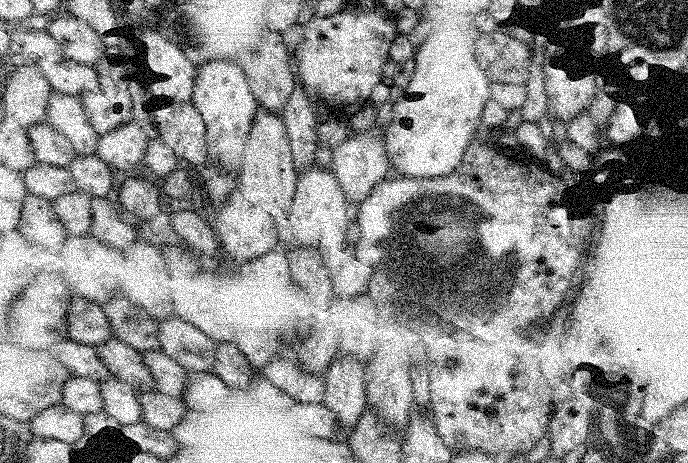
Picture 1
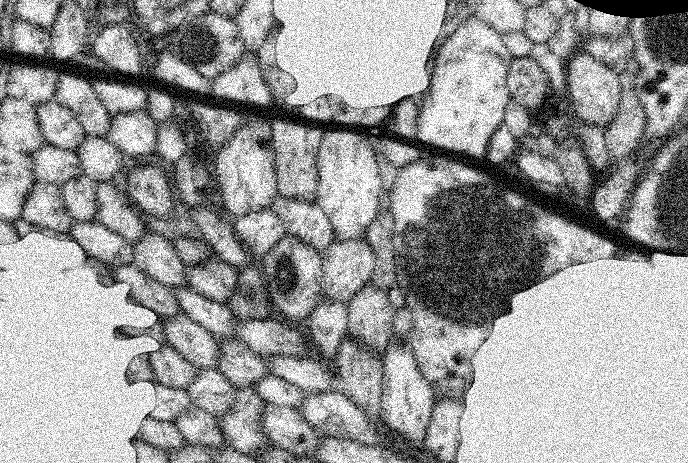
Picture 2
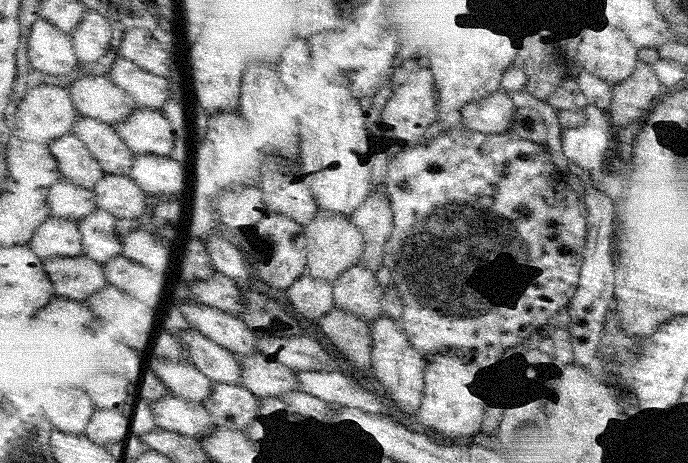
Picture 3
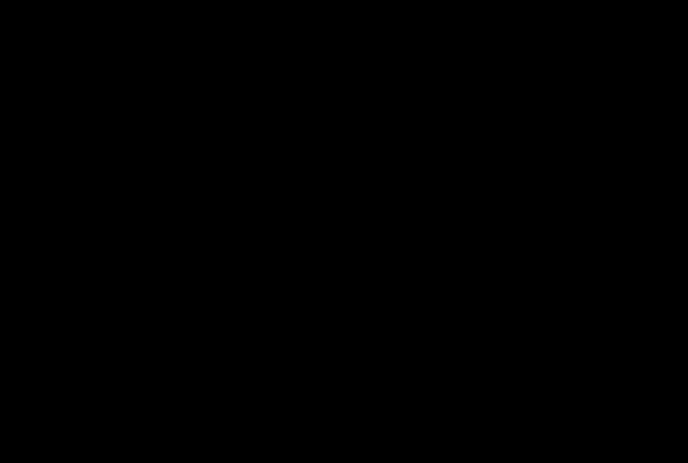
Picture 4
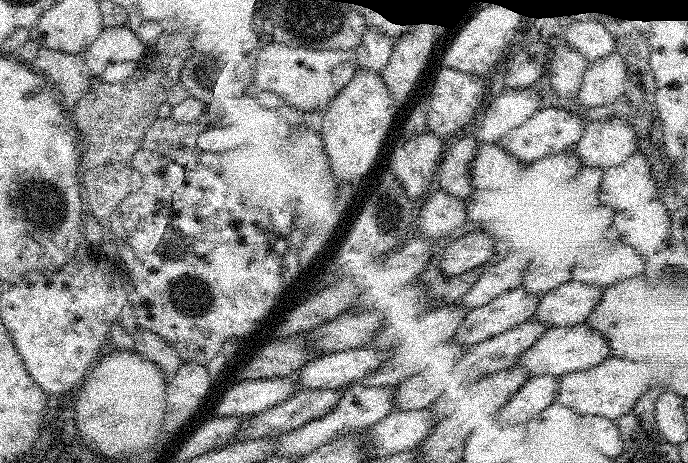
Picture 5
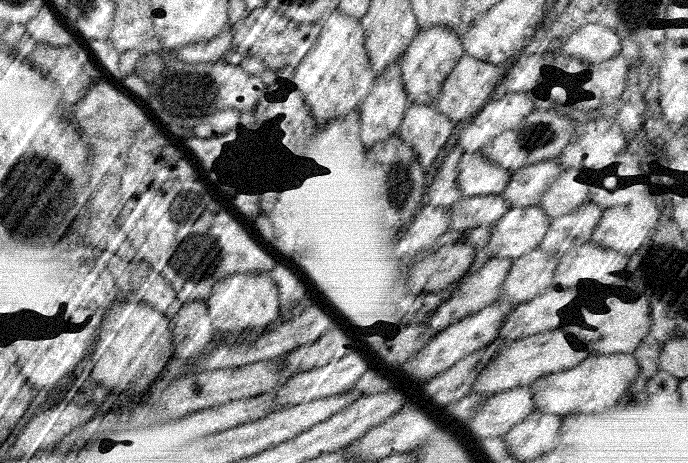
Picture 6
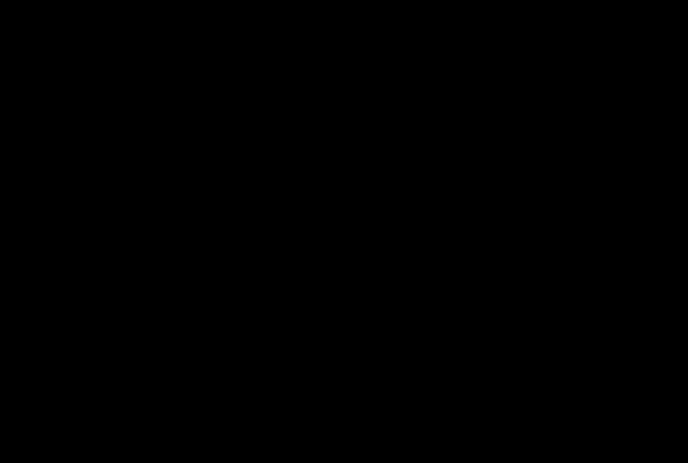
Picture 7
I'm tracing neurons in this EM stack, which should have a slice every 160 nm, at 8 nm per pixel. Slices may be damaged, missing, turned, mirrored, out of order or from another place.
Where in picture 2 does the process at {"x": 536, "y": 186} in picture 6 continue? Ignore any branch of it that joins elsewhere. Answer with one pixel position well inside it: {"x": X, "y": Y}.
{"x": 73, "y": 90}

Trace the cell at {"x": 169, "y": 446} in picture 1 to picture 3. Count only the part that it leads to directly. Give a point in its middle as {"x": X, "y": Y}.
{"x": 184, "y": 449}

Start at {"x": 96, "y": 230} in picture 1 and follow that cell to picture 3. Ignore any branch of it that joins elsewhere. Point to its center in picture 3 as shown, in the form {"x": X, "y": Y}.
{"x": 138, "y": 245}

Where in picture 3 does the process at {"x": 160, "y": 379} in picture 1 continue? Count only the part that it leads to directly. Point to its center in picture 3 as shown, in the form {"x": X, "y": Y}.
{"x": 183, "y": 380}

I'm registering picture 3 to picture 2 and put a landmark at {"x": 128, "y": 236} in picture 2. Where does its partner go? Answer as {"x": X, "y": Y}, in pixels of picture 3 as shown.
{"x": 142, "y": 258}

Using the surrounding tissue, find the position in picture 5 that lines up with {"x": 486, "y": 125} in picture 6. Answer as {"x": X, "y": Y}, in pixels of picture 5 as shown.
{"x": 475, "y": 130}

